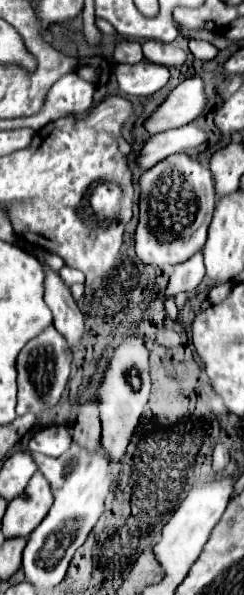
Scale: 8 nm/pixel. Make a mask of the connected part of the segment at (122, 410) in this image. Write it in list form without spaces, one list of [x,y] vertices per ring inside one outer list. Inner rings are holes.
[[[129,334],[121,340],[121,344],[113,350],[113,356],[107,364],[107,372],[103,382],[99,384],[99,410],[101,410],[101,424],[103,424],[103,446],[111,458],[113,464],[121,460],[129,446],[129,434],[135,434],[135,428],[139,424],[139,418],[143,414],[143,408],[149,400],[151,392],[151,378],[149,378],[149,350],[145,346],[143,336]]]

